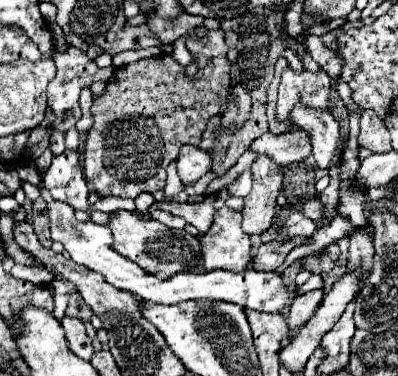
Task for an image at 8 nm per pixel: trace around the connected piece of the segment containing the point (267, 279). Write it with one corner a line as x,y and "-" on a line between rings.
43,192
43,198
49,208
51,238
65,246
65,250
71,254
71,260
95,272
101,272
109,284
113,284
115,288
133,292
135,296
143,300
159,302
159,304
179,304
185,300
223,300
223,302
231,302
231,304
251,308
257,312
281,312
289,302
289,290
283,282
283,274
275,270
273,272
245,270
239,274
227,272
227,270
213,270
213,272
201,272
201,274
183,272
167,280
159,280
111,248
111,230
107,226
97,226
93,222
77,222
73,218
71,206
53,200
47,192

